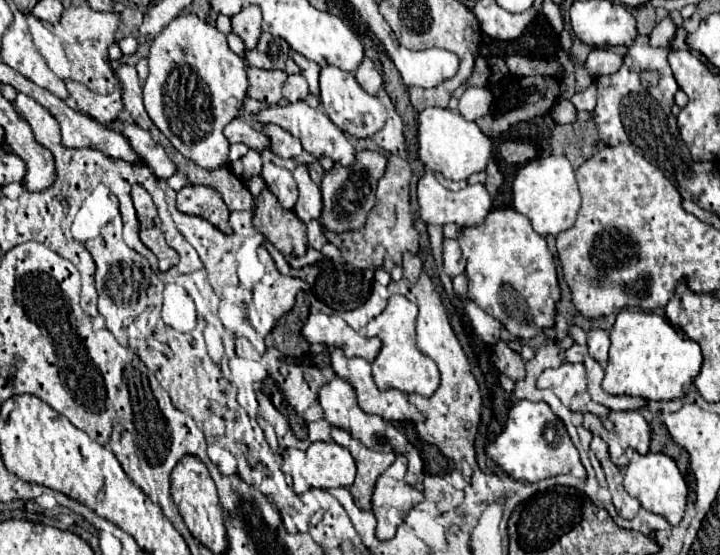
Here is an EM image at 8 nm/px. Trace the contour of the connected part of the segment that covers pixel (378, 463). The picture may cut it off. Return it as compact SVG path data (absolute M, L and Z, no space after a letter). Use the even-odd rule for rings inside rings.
M333 427L331 429L331 437L335 443L347 447L357 463L357 477L355 483L351 485L351 495L355 499L355 505L363 511L371 509L371 495L375 489L375 481L377 477L395 461L395 453L377 453L367 449L361 441L357 441L355 437L351 437L347 431Z

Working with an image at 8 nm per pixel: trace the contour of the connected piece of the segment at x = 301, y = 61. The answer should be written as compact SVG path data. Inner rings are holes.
M295 53L293 59L295 59L295 63L301 67L301 75L307 79L311 93L313 93L315 97L319 97L319 71L321 71L321 67L319 67L317 63L305 59L305 57L299 55L299 53Z

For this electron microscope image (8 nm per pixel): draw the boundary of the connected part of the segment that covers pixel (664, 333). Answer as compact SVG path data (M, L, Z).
M621 311L611 327L609 363L603 389L611 395L631 395L649 401L671 401L685 397L701 369L701 349L695 341L675 329L665 317L643 311Z

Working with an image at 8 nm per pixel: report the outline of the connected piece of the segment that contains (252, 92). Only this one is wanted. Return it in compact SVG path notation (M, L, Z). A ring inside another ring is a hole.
M247 67L249 91L247 97L257 99L265 105L277 105L281 99L281 87L287 79L285 71L267 71L257 67Z

